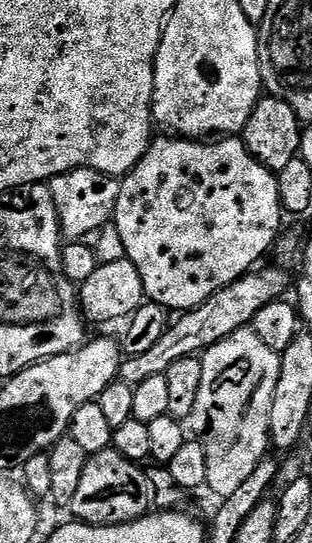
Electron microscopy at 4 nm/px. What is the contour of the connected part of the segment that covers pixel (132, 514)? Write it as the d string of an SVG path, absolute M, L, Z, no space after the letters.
M113 448L89 455L76 496L68 510L69 513L74 513L71 515L77 521L86 522L89 526L115 526L143 518L152 510L150 485L145 469L139 463L129 462Z

